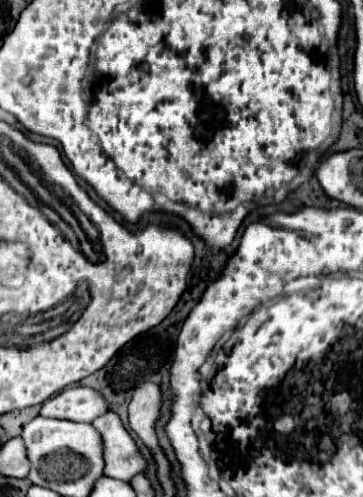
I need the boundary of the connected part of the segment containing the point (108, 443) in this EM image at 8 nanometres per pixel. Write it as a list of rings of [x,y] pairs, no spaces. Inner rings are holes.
[[[108,411],[96,417],[92,427],[98,431],[102,441],[104,477],[128,481],[146,467],[146,461],[140,457],[134,439],[128,435],[128,429],[122,425],[116,413]]]

